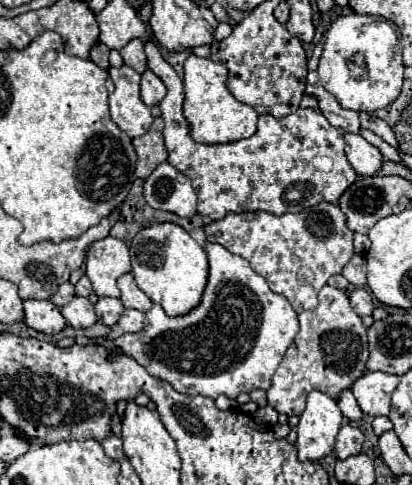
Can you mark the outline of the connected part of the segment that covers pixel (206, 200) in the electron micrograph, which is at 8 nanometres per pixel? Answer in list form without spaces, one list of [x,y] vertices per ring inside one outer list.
[[[152,39],[144,41],[148,69],[158,75],[168,93],[160,103],[164,127],[164,143],[168,149],[168,163],[192,179],[198,193],[198,213],[210,221],[224,219],[226,213],[266,211],[272,215],[298,213],[320,201],[338,203],[340,195],[354,183],[356,171],[344,153],[344,133],[328,123],[316,109],[298,109],[288,117],[276,119],[260,115],[258,131],[234,143],[206,145],[190,137],[190,123],[182,113],[184,83],[166,63]]]

